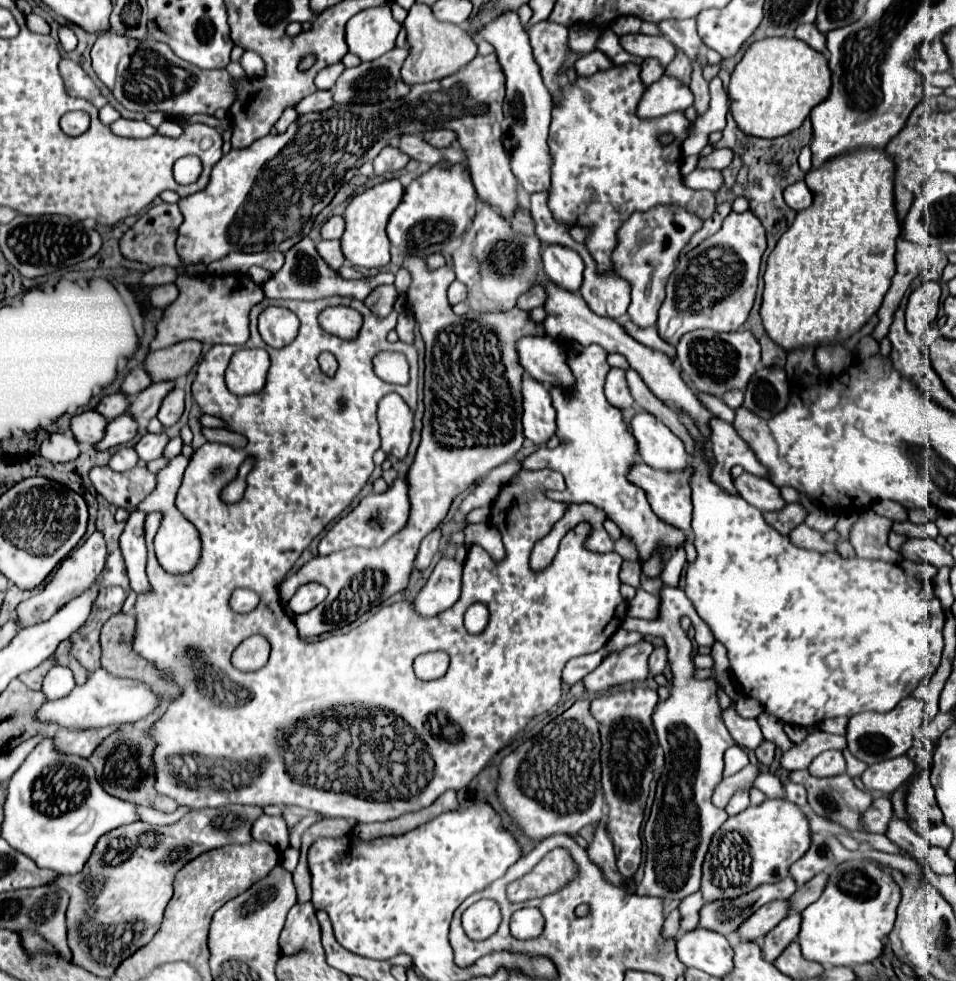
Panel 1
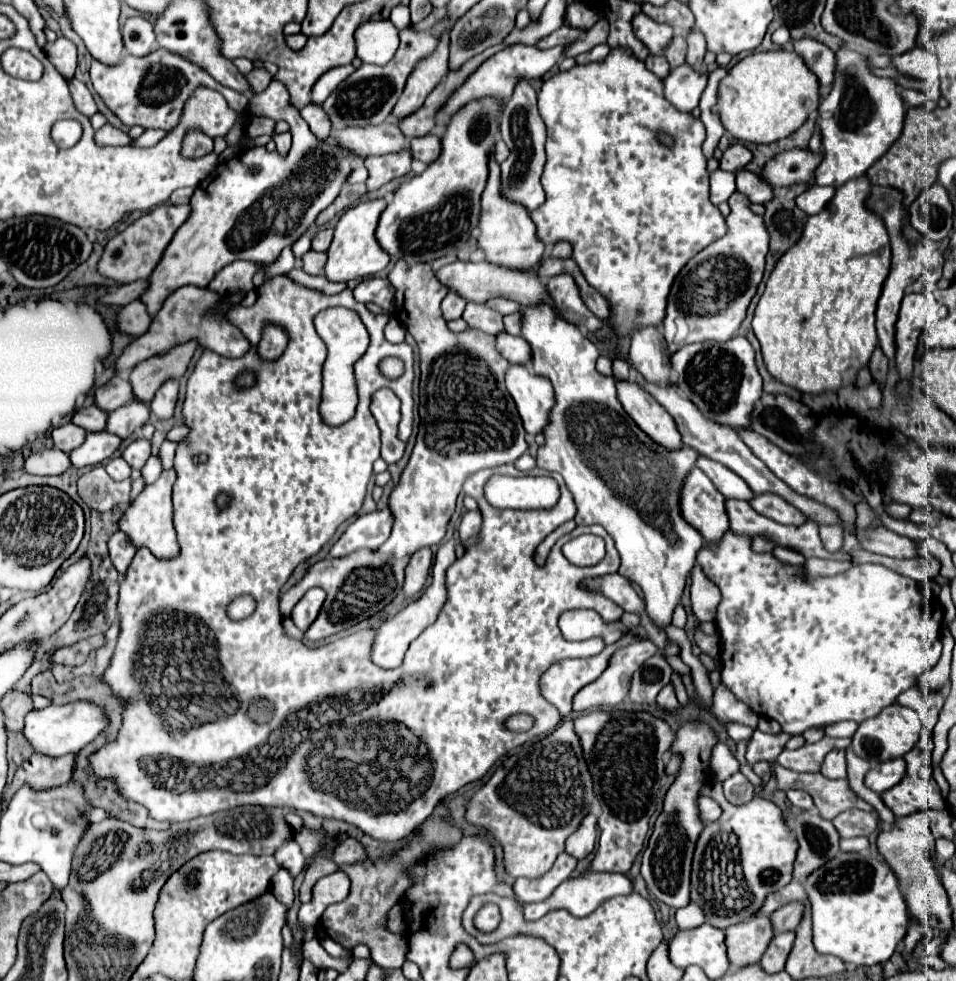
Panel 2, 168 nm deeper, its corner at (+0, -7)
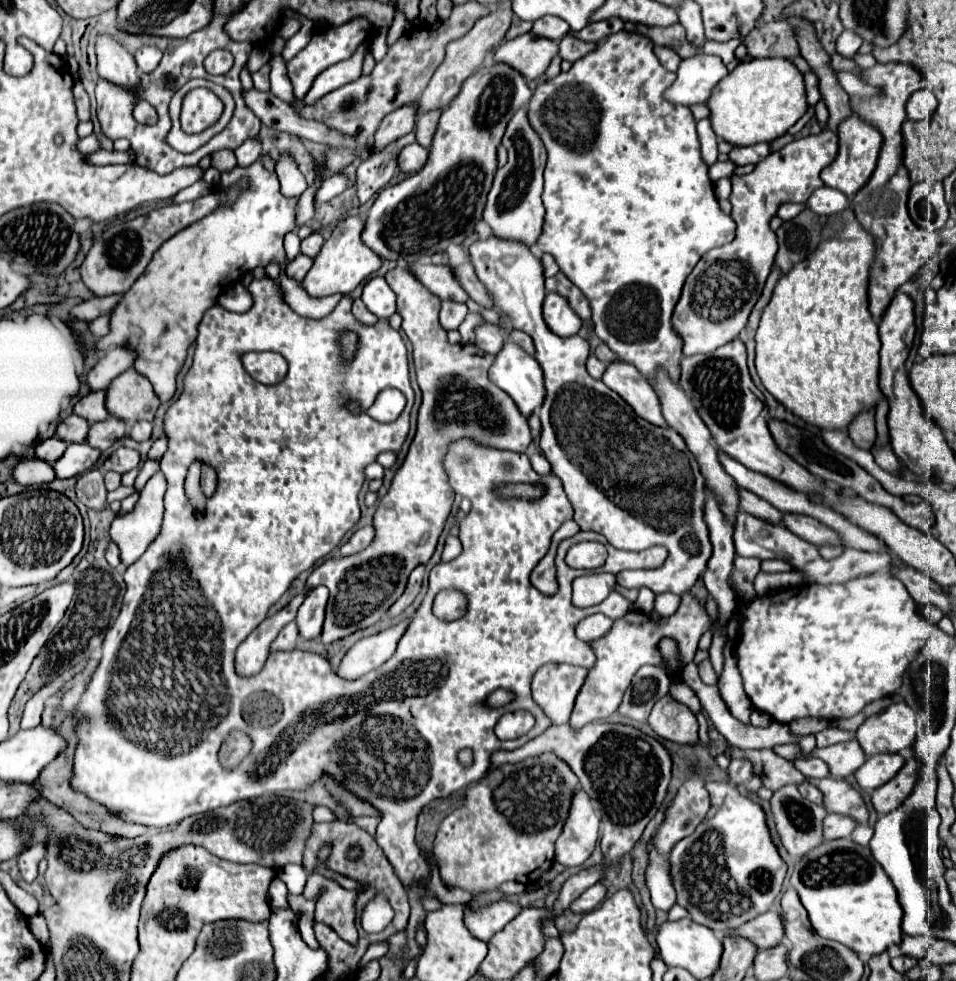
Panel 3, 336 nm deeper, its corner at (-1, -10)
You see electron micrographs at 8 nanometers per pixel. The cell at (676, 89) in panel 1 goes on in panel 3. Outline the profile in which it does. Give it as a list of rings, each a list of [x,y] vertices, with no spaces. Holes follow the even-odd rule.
[[[698,52],[696,56],[684,58],[678,68],[678,78],[674,86],[666,92],[666,98],[674,104],[704,104],[712,88],[722,80],[728,70],[718,56],[708,56]]]

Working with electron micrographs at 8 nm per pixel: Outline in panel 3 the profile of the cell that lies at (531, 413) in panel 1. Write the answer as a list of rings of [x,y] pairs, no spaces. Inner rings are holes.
[[[504,334],[504,346],[496,354],[490,366],[490,382],[502,388],[520,408],[524,416],[530,416],[544,402],[544,382],[540,364],[514,344]]]

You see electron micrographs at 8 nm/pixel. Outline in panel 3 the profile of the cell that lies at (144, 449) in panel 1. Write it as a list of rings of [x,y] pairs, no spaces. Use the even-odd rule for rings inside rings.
[[[118,448],[112,456],[108,456],[108,458],[102,462],[100,470],[102,470],[102,472],[114,470],[114,472],[118,472],[118,474],[124,474],[124,472],[136,468],[136,466],[138,466],[138,460],[140,460],[140,454],[138,454],[136,450],[132,450],[132,448]]]

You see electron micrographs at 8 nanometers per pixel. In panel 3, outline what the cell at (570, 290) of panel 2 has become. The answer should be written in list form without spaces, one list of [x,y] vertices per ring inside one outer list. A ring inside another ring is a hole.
[[[548,294],[546,296],[544,306],[542,306],[542,314],[544,314],[544,320],[546,320],[548,328],[560,338],[574,336],[582,326],[580,316],[558,294]]]

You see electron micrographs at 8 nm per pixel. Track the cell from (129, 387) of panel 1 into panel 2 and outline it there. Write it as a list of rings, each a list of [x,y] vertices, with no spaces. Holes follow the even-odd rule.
[[[115,375],[101,389],[95,391],[95,403],[97,403],[97,407],[101,407],[107,413],[127,405],[133,399],[135,399],[135,393],[131,389],[129,379],[123,379],[121,375]]]

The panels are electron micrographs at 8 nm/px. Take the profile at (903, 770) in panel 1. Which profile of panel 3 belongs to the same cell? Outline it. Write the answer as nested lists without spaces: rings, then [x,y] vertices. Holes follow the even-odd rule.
[[[874,754],[854,772],[854,778],[864,792],[872,792],[888,780],[892,780],[902,768],[902,764],[902,754]]]

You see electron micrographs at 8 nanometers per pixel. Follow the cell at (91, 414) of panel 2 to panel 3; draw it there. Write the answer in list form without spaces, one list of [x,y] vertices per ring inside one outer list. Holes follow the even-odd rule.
[[[76,414],[66,416],[62,422],[56,426],[56,436],[68,444],[72,442],[84,442],[88,436],[90,424],[86,420],[80,420]]]

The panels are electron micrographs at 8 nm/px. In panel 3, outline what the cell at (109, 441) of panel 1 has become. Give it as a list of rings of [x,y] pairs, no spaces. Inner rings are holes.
[[[68,444],[66,452],[52,464],[56,478],[72,478],[80,476],[86,470],[90,470],[102,452],[96,452],[96,448],[88,448],[88,444]]]

